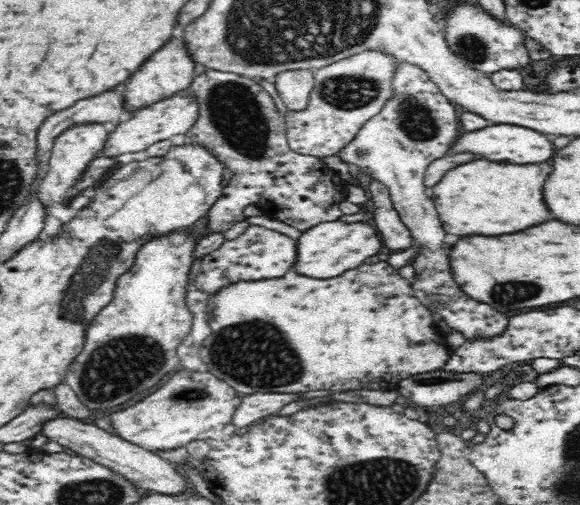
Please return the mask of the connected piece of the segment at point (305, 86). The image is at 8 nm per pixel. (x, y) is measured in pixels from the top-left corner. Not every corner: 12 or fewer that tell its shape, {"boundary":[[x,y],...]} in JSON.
{"boundary":[[313,69],[281,70],[276,92],[287,109],[306,106]]}

